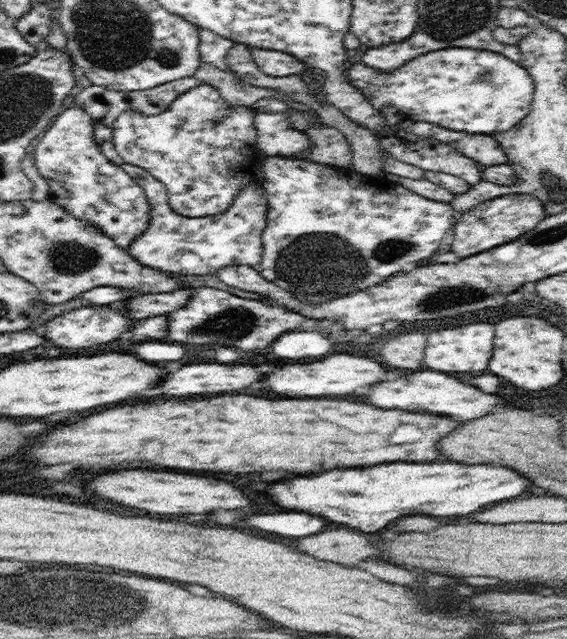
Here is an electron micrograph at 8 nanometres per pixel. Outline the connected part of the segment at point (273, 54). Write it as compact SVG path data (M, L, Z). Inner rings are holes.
M250 47L250 49L255 64L269 76L287 77L302 75L303 68L305 68L305 63L291 55L291 53L253 47Z

